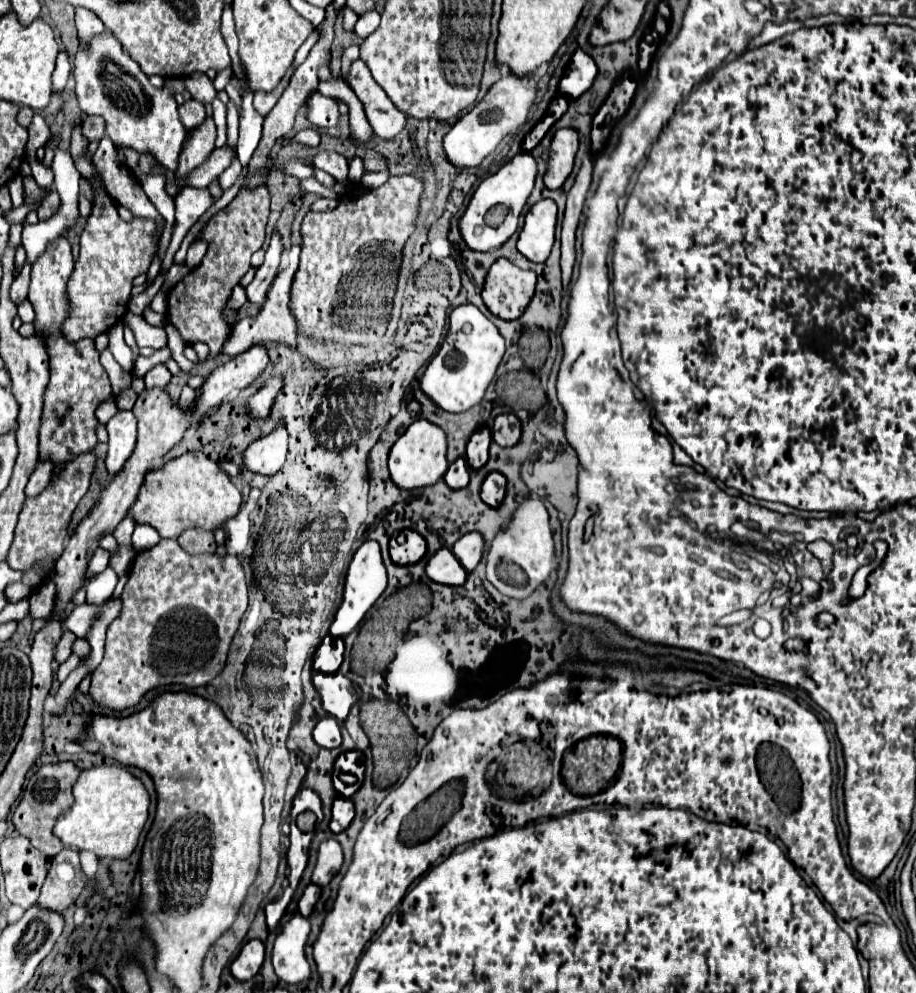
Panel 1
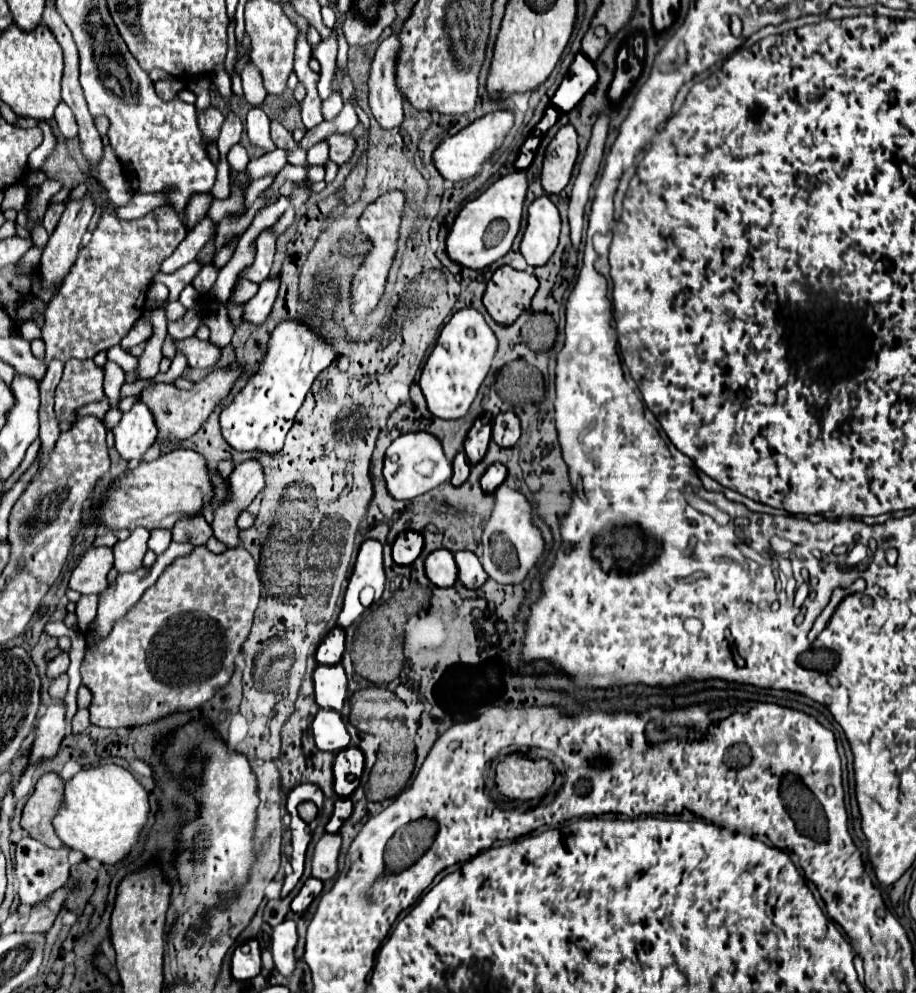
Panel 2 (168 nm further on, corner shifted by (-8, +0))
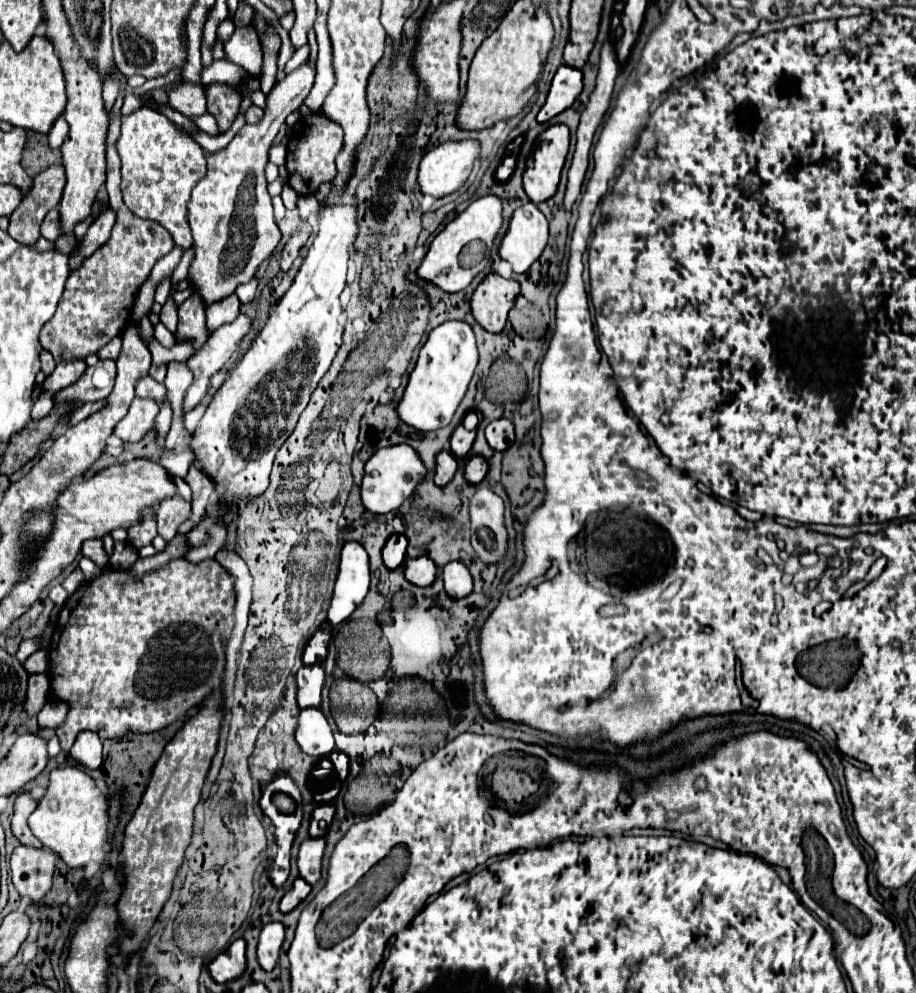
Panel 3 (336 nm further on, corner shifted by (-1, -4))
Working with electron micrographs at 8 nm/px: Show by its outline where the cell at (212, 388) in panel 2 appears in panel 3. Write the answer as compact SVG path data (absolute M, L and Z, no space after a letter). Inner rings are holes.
M144 376L142 380L136 382L136 388L134 388L136 396L142 396L142 398L154 398L154 400L164 400L166 396L166 388L162 382L156 382L154 378L150 376Z

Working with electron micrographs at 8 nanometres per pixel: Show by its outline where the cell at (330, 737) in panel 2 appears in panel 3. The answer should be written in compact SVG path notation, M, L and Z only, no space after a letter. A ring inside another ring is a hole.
M304 708L300 712L294 738L302 752L314 758L322 758L334 750L332 730L320 708Z

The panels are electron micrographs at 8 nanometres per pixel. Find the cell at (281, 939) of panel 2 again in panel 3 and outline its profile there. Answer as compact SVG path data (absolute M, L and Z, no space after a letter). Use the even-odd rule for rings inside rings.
M270 922L260 932L260 944L258 944L258 964L270 972L280 956L280 948L284 942L284 926L280 922Z

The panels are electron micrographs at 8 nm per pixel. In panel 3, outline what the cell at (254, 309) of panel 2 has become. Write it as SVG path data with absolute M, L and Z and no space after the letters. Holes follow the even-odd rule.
M240 314L232 324L220 326L208 338L204 348L186 362L194 374L194 382L186 390L186 396L182 402L184 414L194 410L204 400L204 396L208 394L212 376L230 360L230 356L236 352L238 340L242 340L250 332L250 328L252 328L252 320Z

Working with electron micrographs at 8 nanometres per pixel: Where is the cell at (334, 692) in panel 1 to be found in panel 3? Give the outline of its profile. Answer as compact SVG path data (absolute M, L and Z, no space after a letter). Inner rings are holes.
M314 664L314 666L302 666L296 674L298 682L298 706L300 708L310 708L310 706L320 706L320 696L322 696L322 686L324 686L324 670Z

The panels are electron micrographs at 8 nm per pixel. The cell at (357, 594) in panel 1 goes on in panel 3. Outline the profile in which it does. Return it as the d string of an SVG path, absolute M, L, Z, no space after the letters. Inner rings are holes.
M346 542L340 552L338 576L334 582L334 594L328 608L328 620L332 624L344 622L366 598L370 590L368 554L362 544Z

